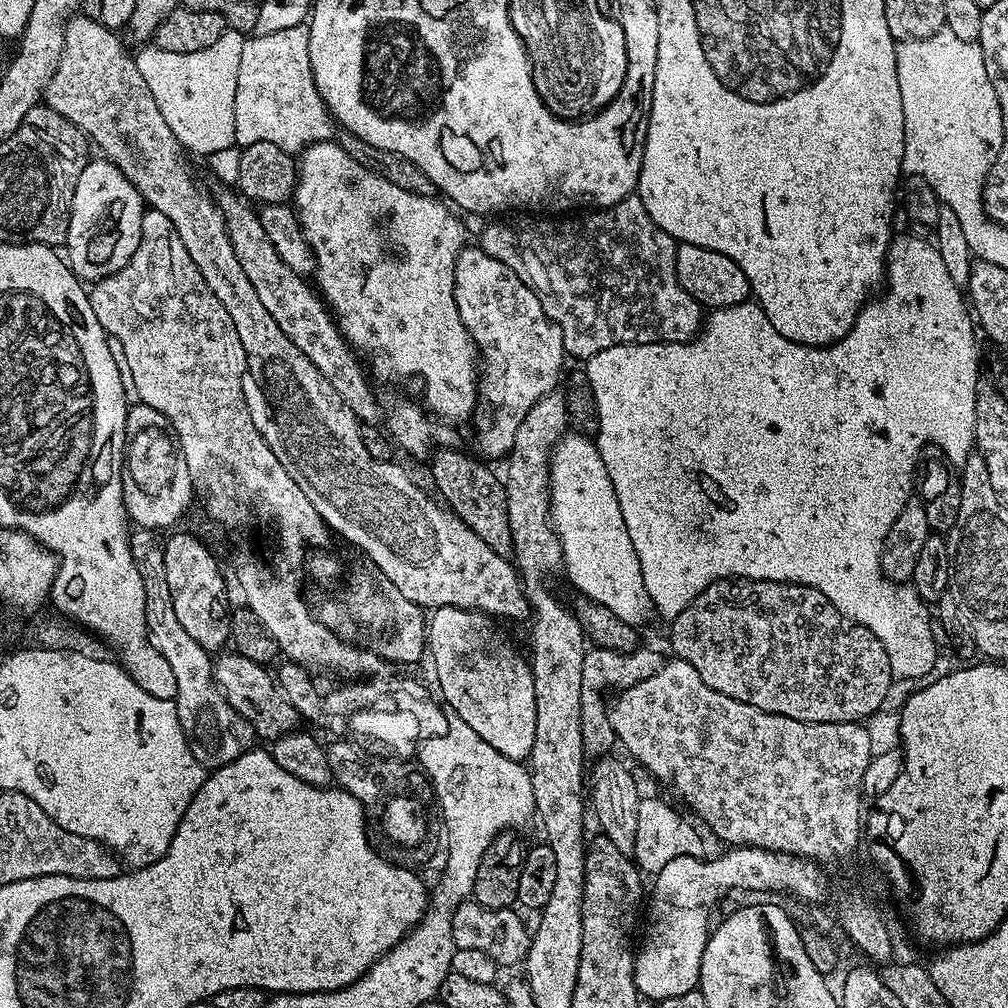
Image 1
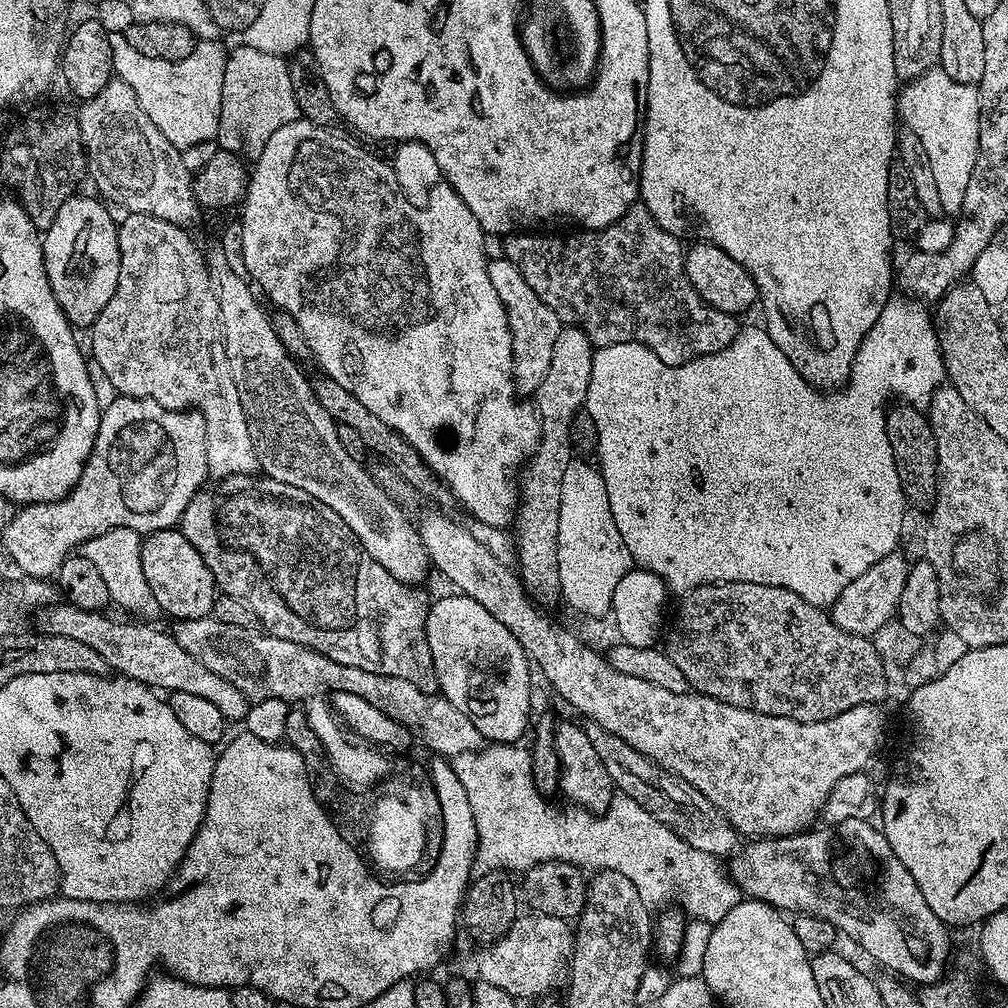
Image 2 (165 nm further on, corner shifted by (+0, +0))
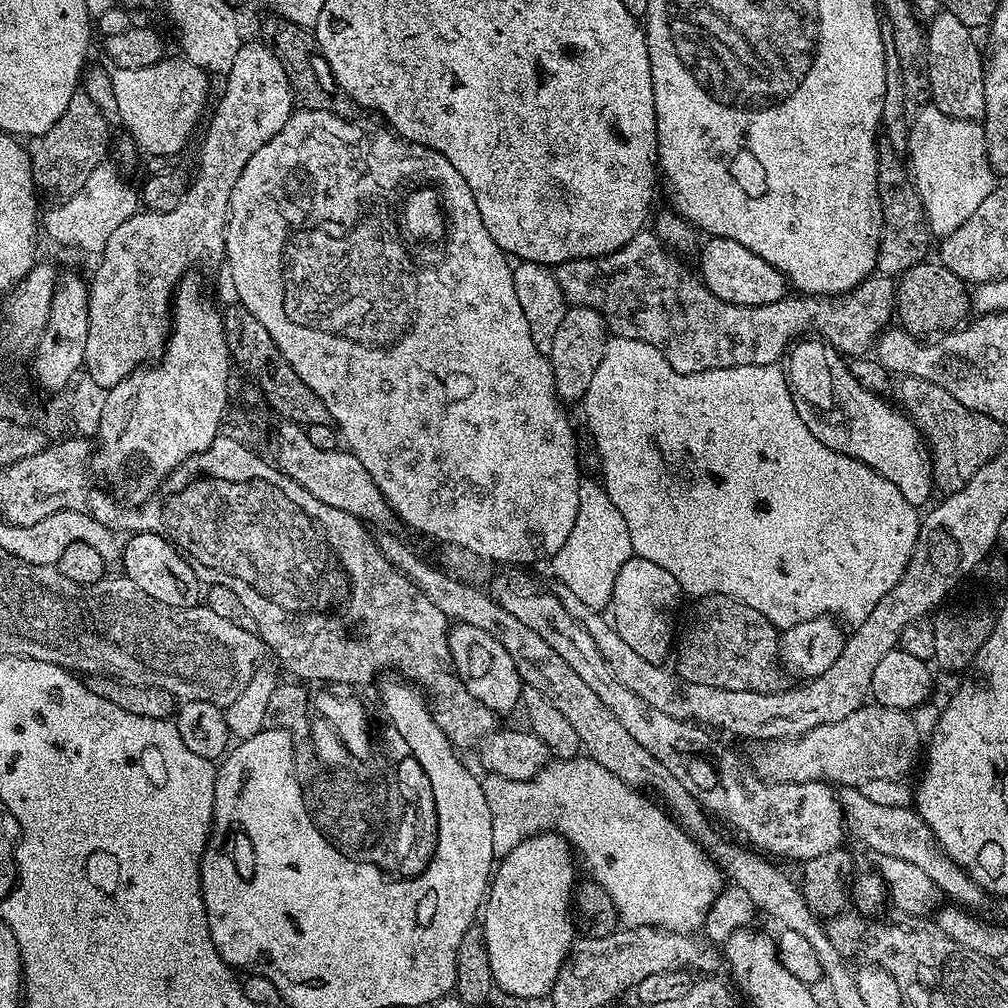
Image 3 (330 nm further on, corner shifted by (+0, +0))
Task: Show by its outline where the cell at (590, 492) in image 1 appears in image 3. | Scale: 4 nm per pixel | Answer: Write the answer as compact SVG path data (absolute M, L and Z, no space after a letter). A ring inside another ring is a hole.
M588 478L581 479L574 530L570 530L570 538L566 538L562 550L558 550L558 554L550 560L552 572L557 576L555 579L565 584L587 606L604 610L611 605L618 570L622 570L633 554L630 530L626 530L626 521L622 514L618 514L618 506L610 502L610 494L606 494L603 483L596 481L595 484Z

